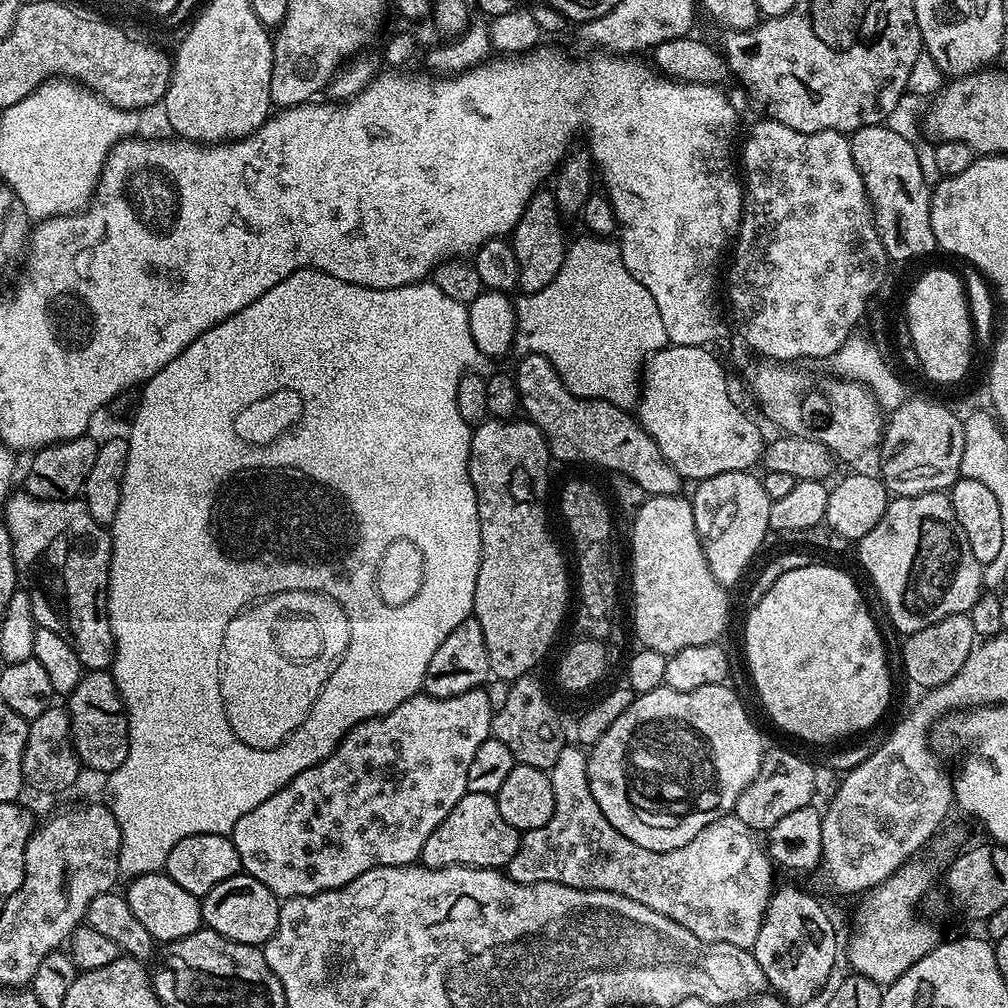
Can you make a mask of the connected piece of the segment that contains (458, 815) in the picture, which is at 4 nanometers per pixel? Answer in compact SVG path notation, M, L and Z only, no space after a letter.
M465 792L464 796L450 810L446 818L426 838L426 846L422 846L419 863L425 868L448 868L452 864L464 864L468 868L495 868L507 869L508 863L518 854L518 846L522 833L506 818L502 818L496 805L495 795L487 796L477 792Z

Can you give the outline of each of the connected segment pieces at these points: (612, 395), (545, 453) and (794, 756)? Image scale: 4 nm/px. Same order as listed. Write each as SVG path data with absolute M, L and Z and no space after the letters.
M584 234L581 240L576 240L573 244L571 241L567 245L564 254L562 270L558 270L554 282L550 282L550 286L546 286L546 290L530 292L521 295L521 297L521 300L517 299L515 301L518 327L514 343L517 349L521 348L521 353L533 356L545 356L554 366L554 370L559 374L562 383L576 396L581 396L587 400L605 400L625 410L632 410L637 407L640 399L640 386L644 365L648 363L648 357L653 352L668 344L668 335L666 334L666 326L662 326L662 314L658 314L658 306L654 303L654 298L650 298L650 290L646 290L646 286L642 286L642 282L638 282L638 278L634 278L634 274L630 274L630 270L626 270L626 266L622 262L620 249L611 239Z
M489 418L483 424L475 425L470 442L468 469L470 470L470 482L476 491L476 505L480 519L480 565L474 586L472 611L475 620L482 626L482 634L486 634L486 654L490 654L492 676L497 680L511 682L533 671L532 667L547 654L548 647L555 642L556 631L559 630L560 623L564 620L564 611L568 608L568 568L564 565L564 556L560 553L559 546L552 541L552 536L548 533L548 512L544 509L544 499L548 496L548 460L550 461L550 453L546 438L540 433L538 426L527 418Z
M776 748L765 751L764 761L754 774L754 782L742 790L742 794L736 800L734 814L746 826L756 834L767 833L774 822L786 818L786 814L793 810L802 810L802 806L812 804L816 792L816 772L808 760L803 760L796 752L787 752L784 748Z

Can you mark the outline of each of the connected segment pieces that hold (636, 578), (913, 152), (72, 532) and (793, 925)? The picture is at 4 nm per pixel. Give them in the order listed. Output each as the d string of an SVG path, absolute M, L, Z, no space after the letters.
M687 495L675 496L648 496L638 511L631 517L632 520L632 620L636 623L636 636L639 643L650 650L658 650L671 654L678 650L686 650L686 646L702 646L714 644L721 639L720 635L728 628L728 595L725 588L710 574L710 566L706 562L706 554L702 542L698 538L698 530L694 526L694 510L692 501Z
M885 123L860 128L850 136L850 150L868 191L878 238L882 238L882 246L892 262L916 260L937 251L934 230L930 226L932 193L922 178L917 149L913 141L902 138Z
M16 490L8 497L8 501L2 505L2 512L4 512L2 522L8 528L8 533L12 539L16 579L19 587L28 593L30 608L37 625L46 630L54 630L54 634L58 634L58 638L66 638L66 642L70 642L70 646L78 654L81 669L89 672L102 672L111 669L112 659L116 653L116 643L112 637L110 618L108 617L108 571L112 561L112 537L109 529L105 525L94 522L94 518L90 518L90 510L86 510L83 499L80 498L74 500L43 500L42 498L34 498L26 490Z
M777 887L764 913L764 925L762 930L758 930L756 945L750 950L756 955L758 966L762 966L767 987L780 999L788 1001L789 1005L804 1004L820 991L823 993L824 983L832 976L832 967L836 964L836 928L827 910L810 893L800 888Z

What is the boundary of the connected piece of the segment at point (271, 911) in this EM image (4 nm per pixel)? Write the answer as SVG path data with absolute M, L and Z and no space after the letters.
M241 874L226 878L226 882L218 882L214 890L210 890L202 897L200 909L204 915L206 927L222 934L222 938L262 946L272 937L278 926L281 903L281 897L266 890L266 886L258 882L258 878Z

